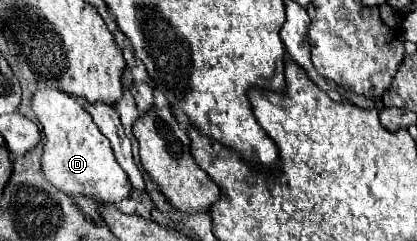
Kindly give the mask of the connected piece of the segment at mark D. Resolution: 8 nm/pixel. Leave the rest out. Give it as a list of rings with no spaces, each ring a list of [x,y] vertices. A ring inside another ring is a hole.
[[[40,89],[34,93],[32,109],[46,135],[42,171],[50,183],[68,195],[84,193],[100,203],[118,203],[128,199],[132,185],[128,175],[114,159],[110,141],[102,135],[90,113],[78,105],[78,101],[58,89]]]

